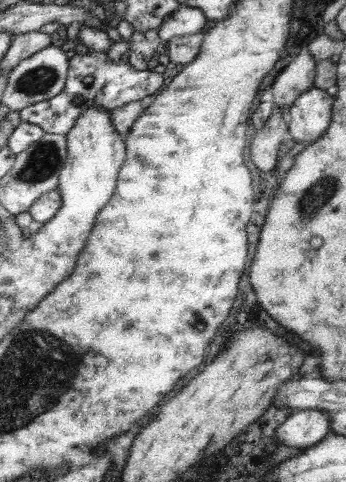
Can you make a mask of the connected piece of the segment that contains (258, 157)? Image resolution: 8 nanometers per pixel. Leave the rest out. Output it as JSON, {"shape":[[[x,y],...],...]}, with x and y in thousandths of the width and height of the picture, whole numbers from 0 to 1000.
{"shape":[[[795,220],[792,230],[783,241],[772,247],[769,259],[760,266],[740,268],[731,290],[725,290],[725,303],[720,303],[720,315],[725,317],[717,326],[725,328],[731,344],[754,359],[783,359],[789,349],[803,344],[801,315],[806,313],[806,303],[818,295],[818,278],[829,274],[829,247],[818,245],[812,237],[815,222]]]}

